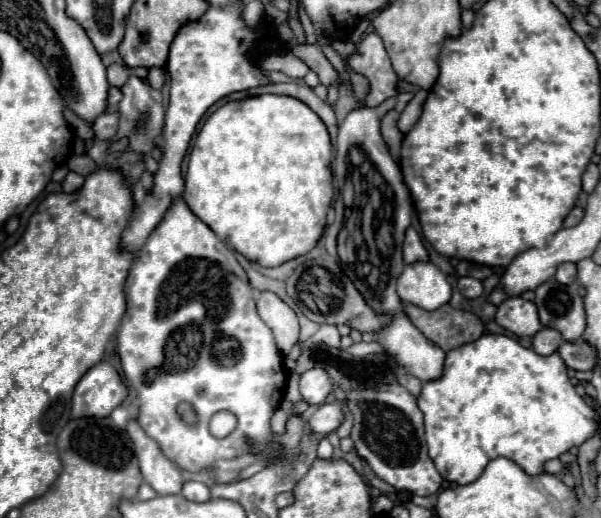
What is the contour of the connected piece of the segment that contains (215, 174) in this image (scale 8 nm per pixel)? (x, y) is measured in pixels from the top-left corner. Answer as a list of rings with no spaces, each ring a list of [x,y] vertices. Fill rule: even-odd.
[[[257,95],[257,97],[247,97],[243,101],[229,101],[223,107],[219,107],[213,115],[209,115],[209,119],[203,123],[203,127],[201,127],[197,139],[195,139],[195,145],[191,149],[187,177],[185,177],[183,199],[185,199],[187,207],[203,223],[207,223],[213,229],[213,233],[217,237],[221,237],[221,241],[225,241],[229,247],[233,247],[235,251],[245,255],[249,261],[257,261],[263,267],[277,267],[277,265],[283,265],[289,259],[295,259],[299,255],[309,253],[317,245],[319,237],[323,235],[325,217],[327,217],[327,211],[329,211],[331,201],[333,201],[331,159],[333,159],[333,145],[331,145],[327,127],[319,119],[319,115],[313,109],[309,109],[303,101],[299,101],[295,97],[287,97],[287,95]]]

